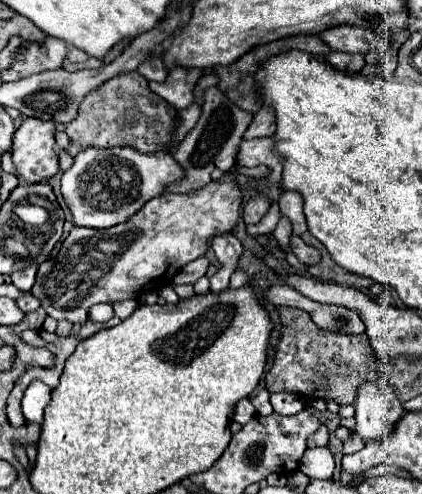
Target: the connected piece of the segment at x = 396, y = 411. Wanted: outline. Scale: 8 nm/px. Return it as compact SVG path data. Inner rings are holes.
M365 381L355 397L355 431L363 441L385 439L403 417L403 403L395 389L383 389L377 381Z

